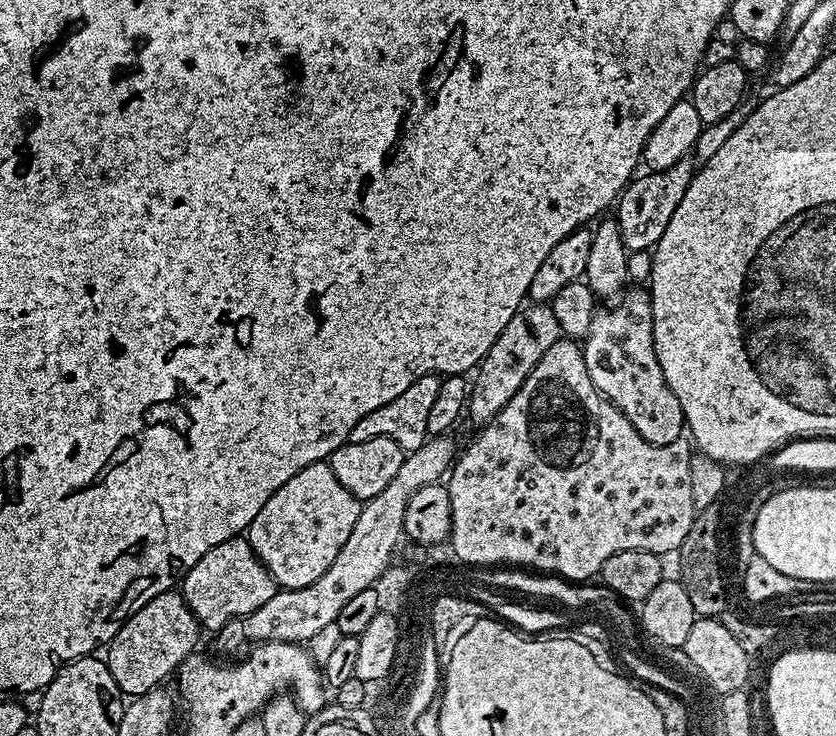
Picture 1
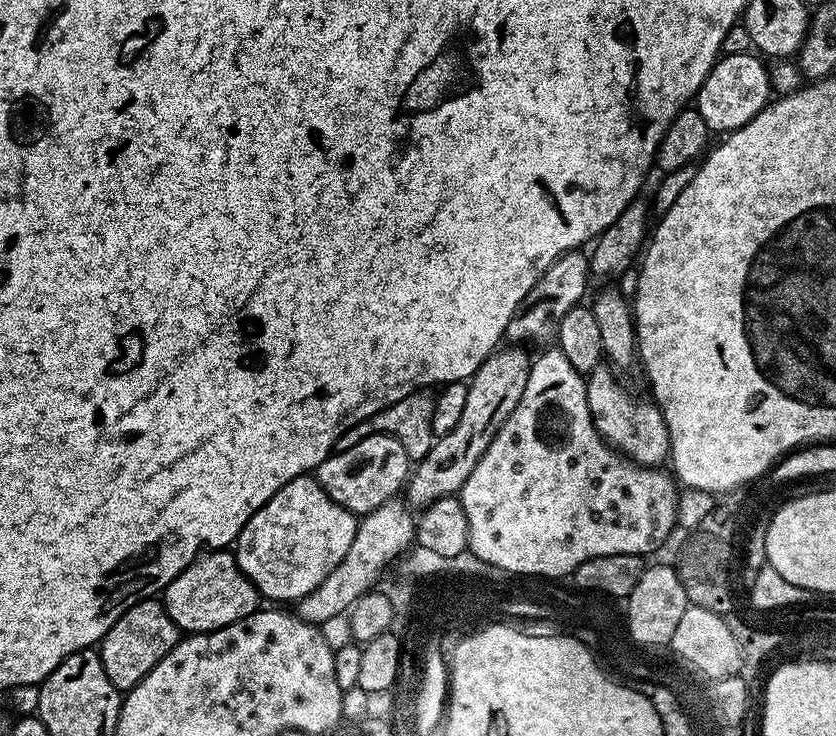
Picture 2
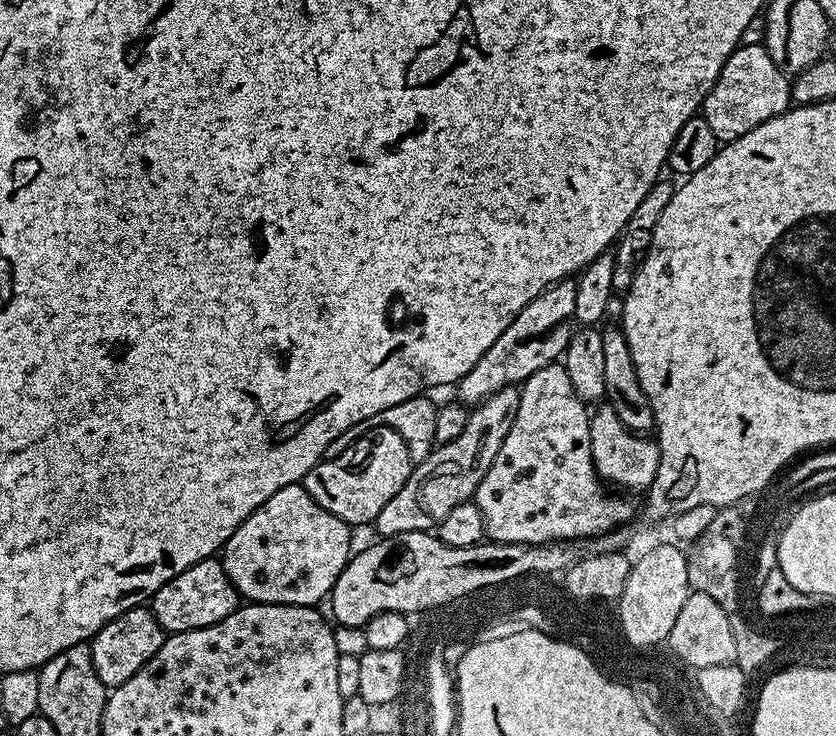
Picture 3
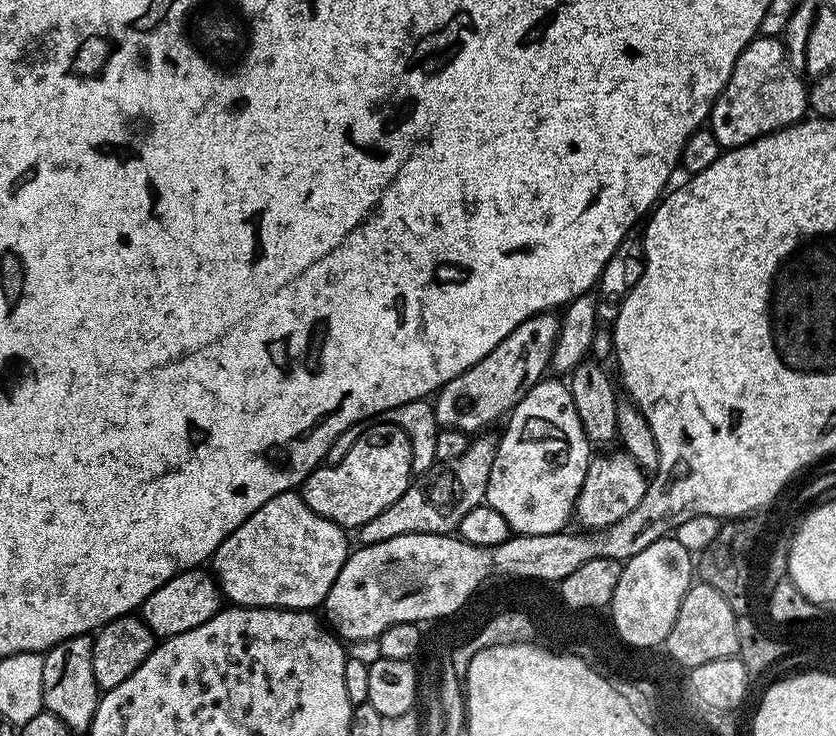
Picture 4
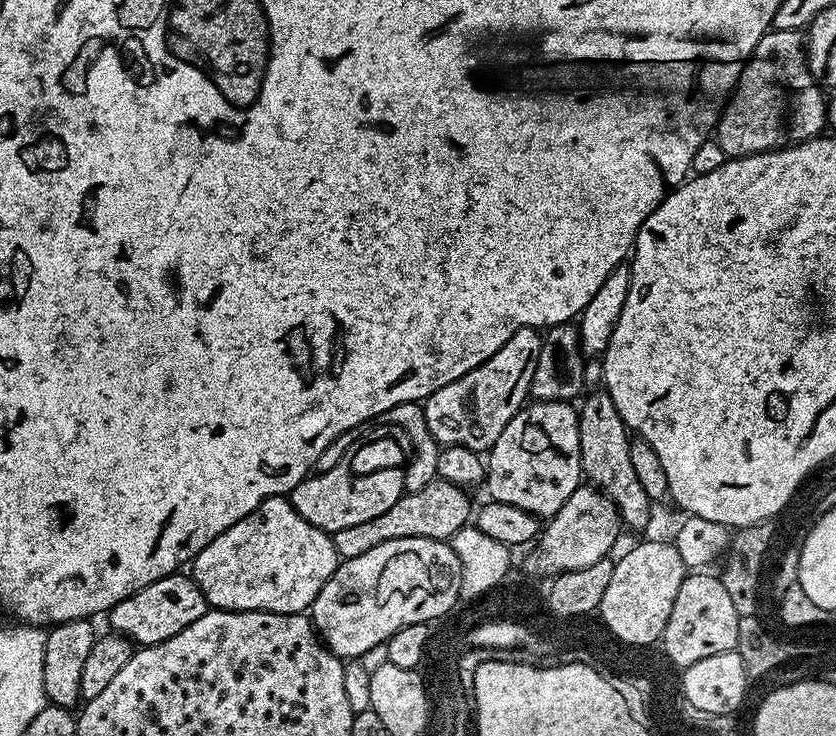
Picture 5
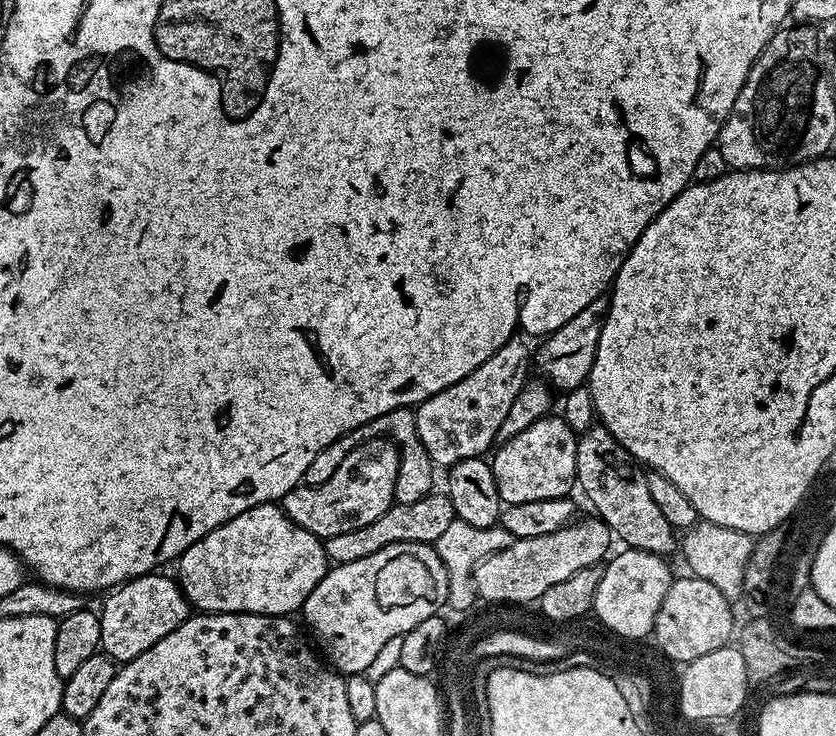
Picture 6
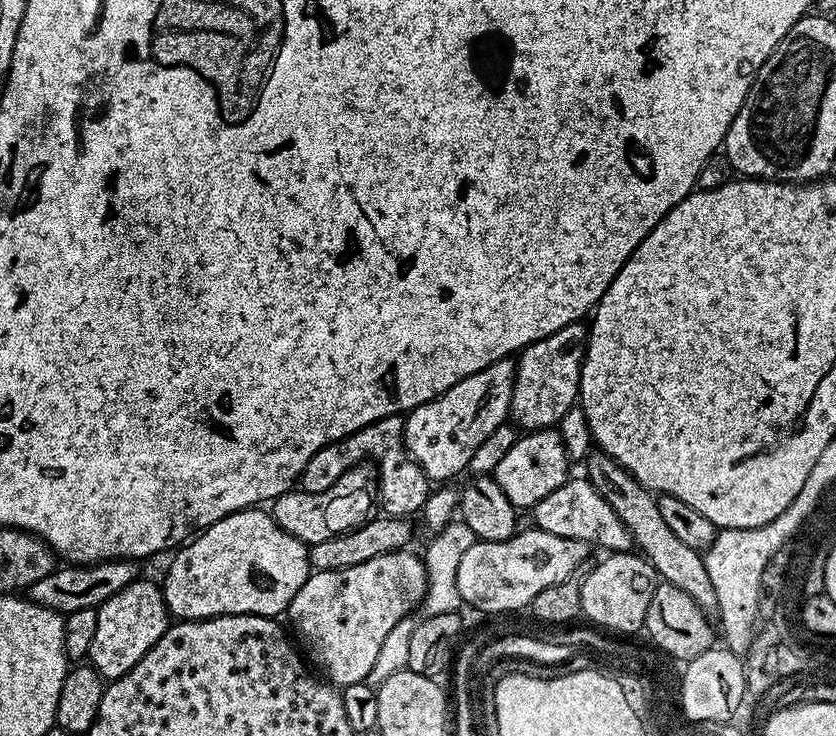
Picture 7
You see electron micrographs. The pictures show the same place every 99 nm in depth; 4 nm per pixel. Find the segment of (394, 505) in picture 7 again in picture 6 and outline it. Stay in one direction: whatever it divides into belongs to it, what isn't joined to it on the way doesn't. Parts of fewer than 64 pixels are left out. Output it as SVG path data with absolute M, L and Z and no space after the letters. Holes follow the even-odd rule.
M412 408L390 410L370 422L342 434L342 438L330 442L330 446L326 446L326 450L321 450L319 454L314 454L314 462L310 462L310 466L306 466L303 483L321 484L326 482L326 478L331 478L334 475L334 470L338 470L338 466L342 466L342 458L346 458L346 454L350 454L350 450L354 446L358 446L364 440L371 440L374 436L383 436L389 440L395 440L397 448L400 449L400 469L396 479L395 503L413 504L429 496L433 491L432 471L434 471L434 465L426 446L422 446L422 442L418 438L416 413Z

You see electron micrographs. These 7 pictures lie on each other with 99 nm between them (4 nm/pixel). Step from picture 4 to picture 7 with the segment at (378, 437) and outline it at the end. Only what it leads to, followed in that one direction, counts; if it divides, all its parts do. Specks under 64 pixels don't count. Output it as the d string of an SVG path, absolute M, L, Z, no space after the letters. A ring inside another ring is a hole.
M365 462L355 464L334 486L321 492L306 492L289 490L282 493L276 500L271 501L270 511L278 526L286 530L286 534L294 534L306 545L326 542L326 538L341 536L343 532L353 532L366 522L375 520L378 515L378 497L380 481L375 463Z

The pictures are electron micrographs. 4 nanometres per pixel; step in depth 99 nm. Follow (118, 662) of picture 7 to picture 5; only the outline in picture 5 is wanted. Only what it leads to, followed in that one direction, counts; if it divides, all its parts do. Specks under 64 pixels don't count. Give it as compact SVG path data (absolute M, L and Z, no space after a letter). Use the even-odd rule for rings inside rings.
M173 574L158 582L150 582L150 586L115 604L107 613L106 620L112 623L113 633L126 636L137 645L147 646L174 638L174 634L186 630L190 622L198 622L198 618L205 616L209 610L207 598L191 575Z

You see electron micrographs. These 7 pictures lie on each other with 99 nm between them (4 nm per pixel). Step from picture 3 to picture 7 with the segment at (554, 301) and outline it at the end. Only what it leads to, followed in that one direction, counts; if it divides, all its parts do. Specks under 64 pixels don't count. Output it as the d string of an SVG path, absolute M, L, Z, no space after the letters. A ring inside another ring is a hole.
M505 358L462 378L438 398L413 408L404 421L404 445L418 466L432 482L448 482L451 476L467 469L474 458L474 450L494 434L499 424L509 419L512 391L516 377L516 360Z

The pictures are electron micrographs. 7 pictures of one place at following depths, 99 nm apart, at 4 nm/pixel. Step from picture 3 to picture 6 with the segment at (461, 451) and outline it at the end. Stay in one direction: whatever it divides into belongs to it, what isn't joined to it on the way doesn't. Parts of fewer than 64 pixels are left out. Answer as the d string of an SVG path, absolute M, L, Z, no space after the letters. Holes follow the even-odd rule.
M430 494L413 504L393 503L392 507L382 514L382 518L374 518L370 526L362 526L358 530L346 530L346 534L334 534L324 541L324 549L333 565L346 562L358 562L358 558L370 558L370 554L378 554L386 546L394 542L418 542L435 545L437 538L446 531L450 522L456 519L454 506L447 495Z

